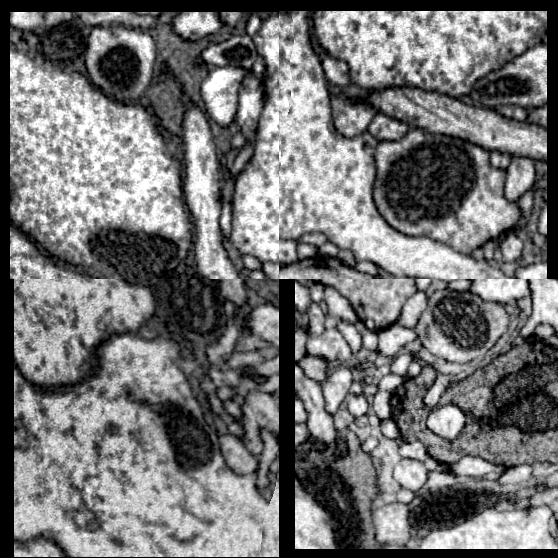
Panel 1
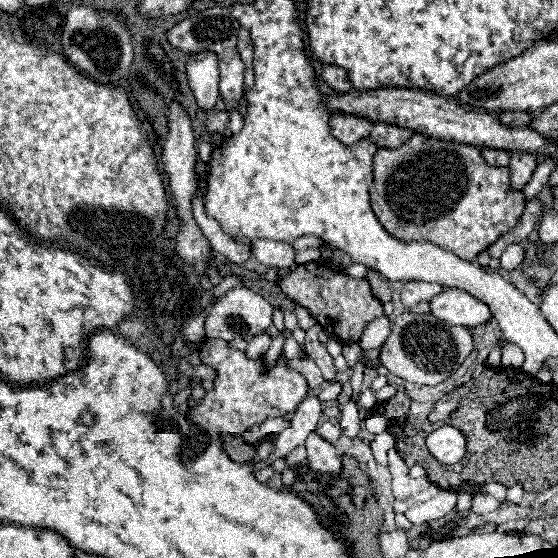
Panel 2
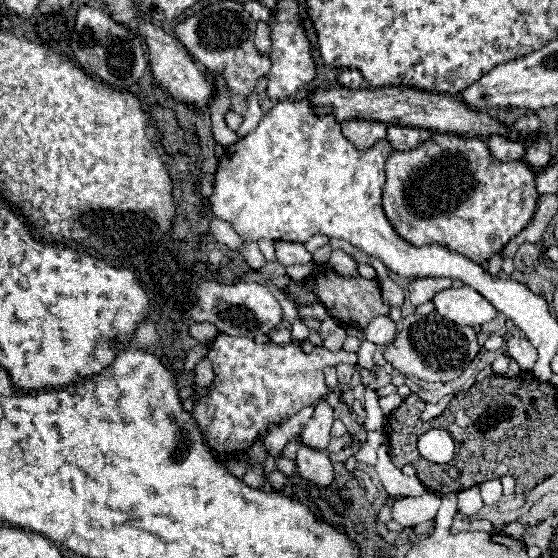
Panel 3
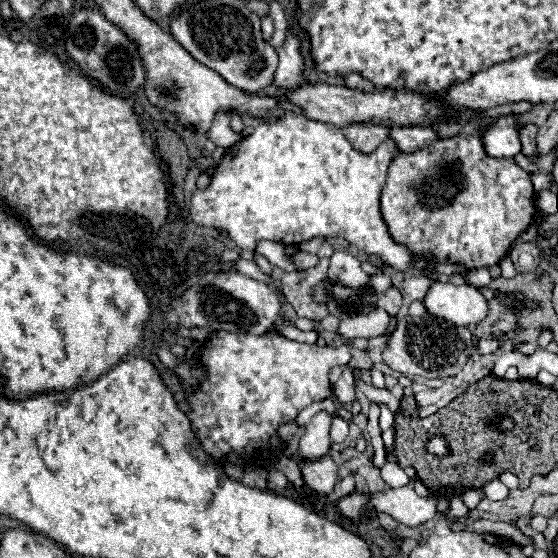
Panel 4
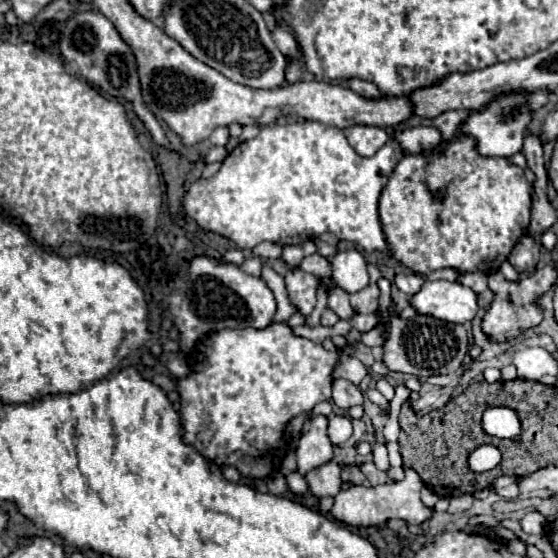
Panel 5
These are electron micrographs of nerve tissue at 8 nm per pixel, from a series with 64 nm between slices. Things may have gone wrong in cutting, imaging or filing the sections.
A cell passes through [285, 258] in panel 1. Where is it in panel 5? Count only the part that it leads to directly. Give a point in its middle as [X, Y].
[319, 266]

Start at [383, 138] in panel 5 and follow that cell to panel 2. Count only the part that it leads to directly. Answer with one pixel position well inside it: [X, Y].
[349, 131]

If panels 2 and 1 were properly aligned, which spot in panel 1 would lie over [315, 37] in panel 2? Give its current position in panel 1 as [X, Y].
[318, 33]

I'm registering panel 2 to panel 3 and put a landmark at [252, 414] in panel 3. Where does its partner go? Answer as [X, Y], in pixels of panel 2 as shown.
[239, 415]

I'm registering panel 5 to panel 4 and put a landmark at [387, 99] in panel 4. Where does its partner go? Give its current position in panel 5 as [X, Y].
[387, 99]

